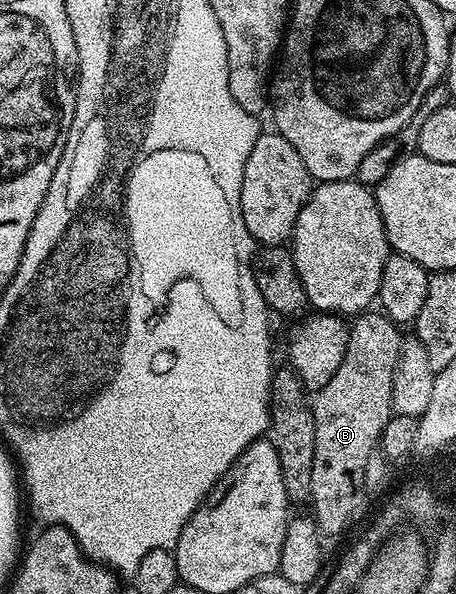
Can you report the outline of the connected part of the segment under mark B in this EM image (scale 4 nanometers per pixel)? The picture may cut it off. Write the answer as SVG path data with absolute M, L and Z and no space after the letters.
M364 312L350 323L341 368L337 368L337 372L329 376L329 384L313 394L311 412L316 422L316 454L312 468L310 505L315 506L313 517L324 535L345 533L366 512L369 497L365 490L365 466L369 464L370 454L378 447L385 424L389 424L393 417L393 380L405 338L404 335L399 335L400 327L386 314L371 313Z

